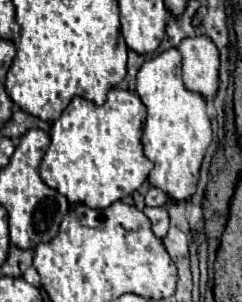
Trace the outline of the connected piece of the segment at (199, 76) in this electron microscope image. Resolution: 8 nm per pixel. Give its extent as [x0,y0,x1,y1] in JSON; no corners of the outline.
[179,36,219,100]

